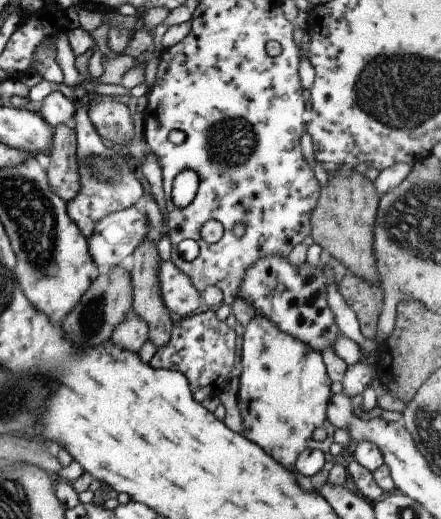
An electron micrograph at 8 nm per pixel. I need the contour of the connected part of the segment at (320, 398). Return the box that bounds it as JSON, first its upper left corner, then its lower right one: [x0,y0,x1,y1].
[235,314,337,493]

